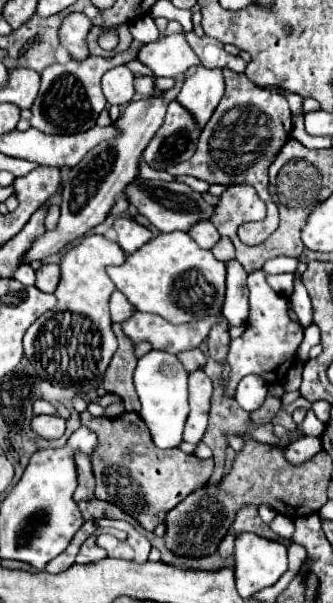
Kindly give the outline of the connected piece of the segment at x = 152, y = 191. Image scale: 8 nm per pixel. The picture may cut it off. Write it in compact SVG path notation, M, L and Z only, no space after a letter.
M135 178L131 184L127 184L123 194L129 200L129 204L135 206L139 214L143 214L161 232L175 232L175 230L187 232L191 224L205 220L213 214L213 206L205 204L199 192L193 192L189 186L179 184L179 182Z

